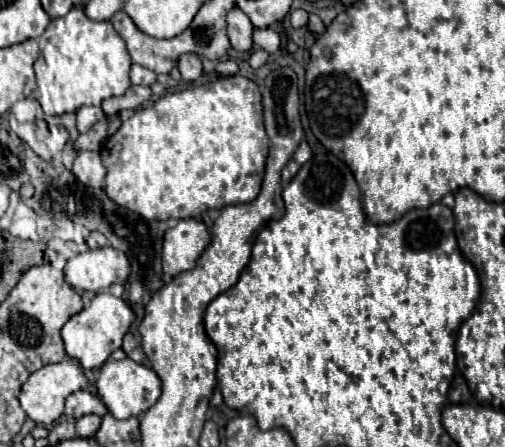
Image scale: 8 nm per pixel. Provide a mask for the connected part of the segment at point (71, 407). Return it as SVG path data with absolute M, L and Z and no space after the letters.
M86 389L68 395L68 399L66 399L66 409L64 409L64 415L66 415L66 417L78 419L78 417L88 415L88 413L102 415L102 413L106 413L106 407L104 407L104 403L102 403L96 395L92 395L92 393L86 391Z

